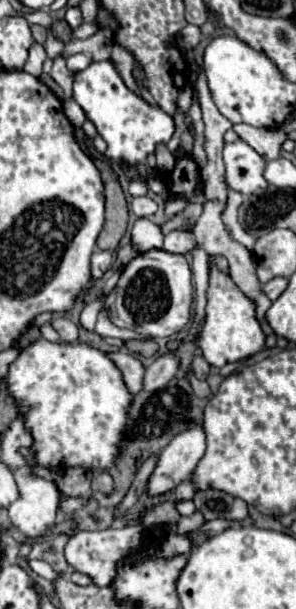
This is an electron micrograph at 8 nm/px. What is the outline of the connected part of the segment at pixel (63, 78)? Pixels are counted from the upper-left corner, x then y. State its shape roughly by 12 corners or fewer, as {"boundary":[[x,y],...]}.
{"boundary":[[57,56],[51,78],[71,98],[73,72],[67,70],[65,58]]}

